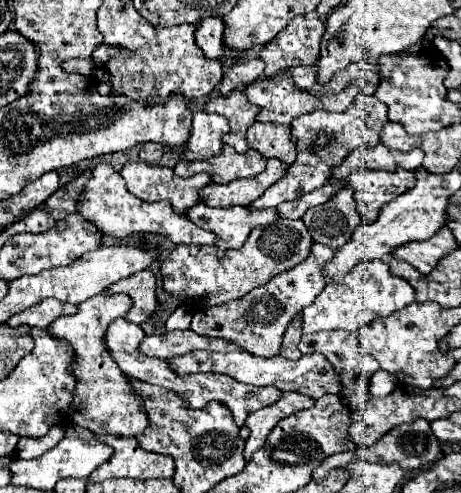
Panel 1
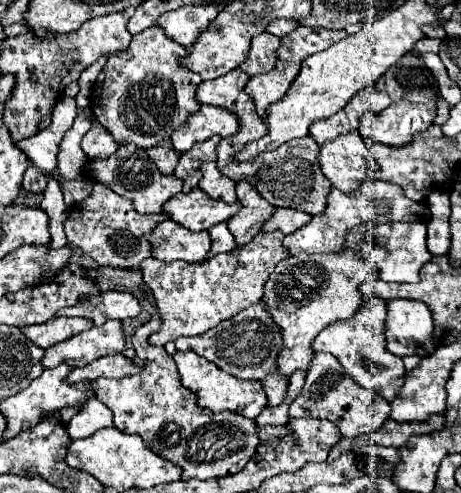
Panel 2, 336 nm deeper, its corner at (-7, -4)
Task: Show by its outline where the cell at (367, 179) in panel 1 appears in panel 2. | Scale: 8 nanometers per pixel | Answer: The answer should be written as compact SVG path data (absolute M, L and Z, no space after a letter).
M367 180L363 182L357 190L343 194L341 190L331 188L327 196L327 208L321 214L311 216L311 220L299 228L293 234L287 234L283 238L283 246L289 252L289 256L297 256L301 252L313 254L331 254L339 252L343 248L343 238L351 226L363 224L363 222L427 222L429 220L429 210L423 202L411 202L403 190L395 184L387 184L381 180Z

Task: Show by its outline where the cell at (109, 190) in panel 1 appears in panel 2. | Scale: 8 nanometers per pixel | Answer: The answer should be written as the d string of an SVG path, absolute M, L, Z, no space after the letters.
M95 184L91 196L69 210L69 216L65 220L65 234L71 248L83 250L99 266L139 268L139 264L151 256L147 242L143 242L143 234L147 234L147 230L153 230L159 222L163 222L163 214L141 216L133 210L131 200L119 198L119 194L103 184Z

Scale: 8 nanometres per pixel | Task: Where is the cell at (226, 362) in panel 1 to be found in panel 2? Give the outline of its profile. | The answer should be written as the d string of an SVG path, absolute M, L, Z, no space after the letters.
M177 352L175 362L177 362L179 374L181 374L183 386L189 388L197 396L197 404L201 408L209 408L211 412L231 410L245 418L255 420L261 414L261 410L267 406L267 396L265 396L263 388L259 386L259 382L239 380L231 374L223 374L217 366L211 366L211 362L207 362L205 358L199 358L199 354L195 354L195 352Z

